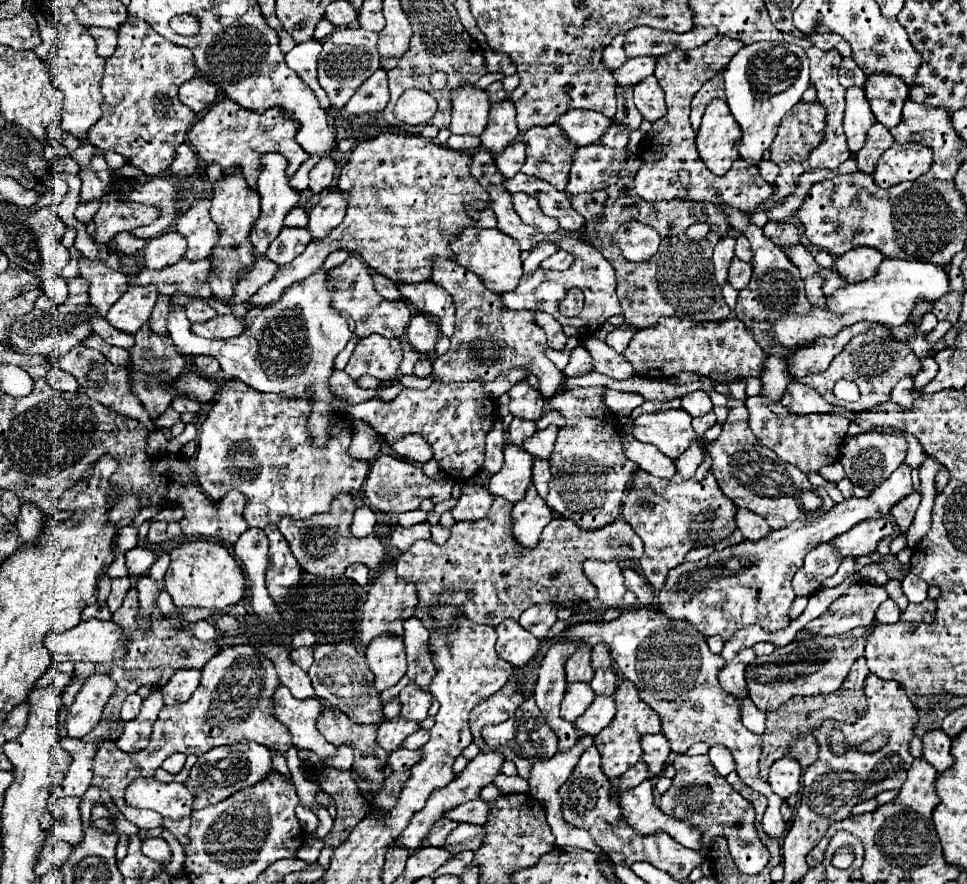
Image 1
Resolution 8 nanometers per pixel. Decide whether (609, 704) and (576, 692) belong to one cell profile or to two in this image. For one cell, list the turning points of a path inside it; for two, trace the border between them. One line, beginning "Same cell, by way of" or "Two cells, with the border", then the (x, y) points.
Two cells, with the border (574, 723), (577, 717), (583, 715), (589, 708), (589, 705), (593, 703), (596, 694)

